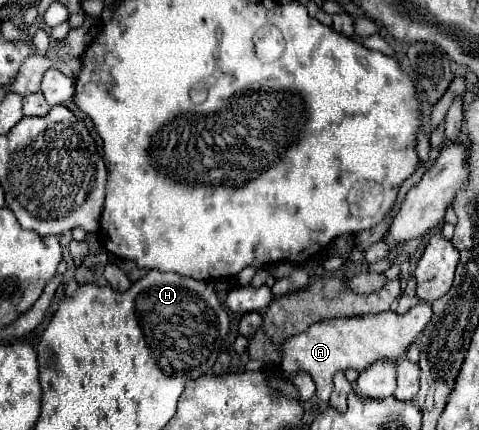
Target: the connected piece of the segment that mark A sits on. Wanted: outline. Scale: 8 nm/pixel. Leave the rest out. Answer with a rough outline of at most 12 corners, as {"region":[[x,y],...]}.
{"region":[[428,303],[336,317],[284,343],[282,379],[308,373],[328,401],[338,371],[398,361]]}

